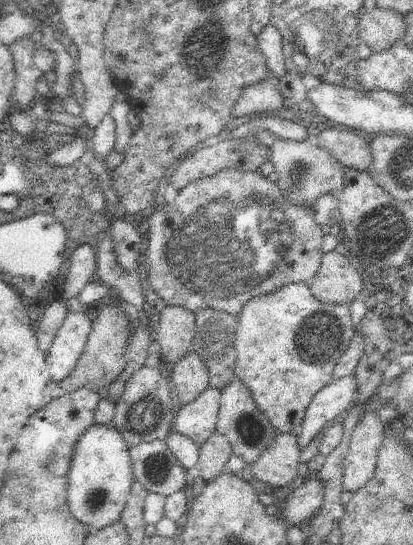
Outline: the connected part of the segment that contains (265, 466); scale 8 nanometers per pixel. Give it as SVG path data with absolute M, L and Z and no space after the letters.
M291 431L278 434L273 444L251 465L252 475L276 489L298 479L298 457L301 452L298 438Z

